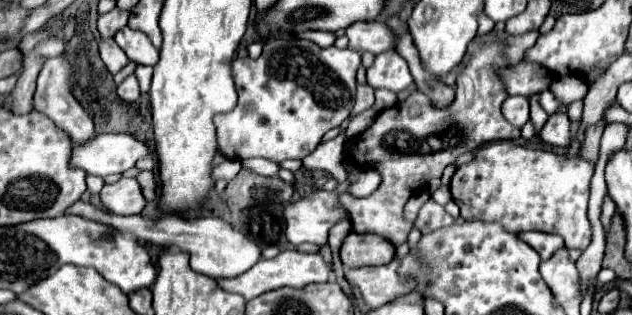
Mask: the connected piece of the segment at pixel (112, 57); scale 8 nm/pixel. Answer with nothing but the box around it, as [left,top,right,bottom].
[99,38,129,74]

